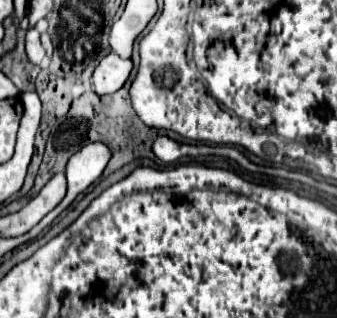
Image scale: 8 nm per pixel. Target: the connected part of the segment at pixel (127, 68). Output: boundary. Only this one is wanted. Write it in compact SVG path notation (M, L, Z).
M112 53L106 55L92 75L92 87L96 95L116 93L126 83L130 71L132 71L130 59L120 59L118 55L112 55Z

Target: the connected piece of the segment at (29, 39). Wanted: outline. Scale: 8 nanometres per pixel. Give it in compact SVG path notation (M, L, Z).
M30 29L26 33L26 53L32 65L42 65L46 61L46 51L40 43L40 33L36 29Z

